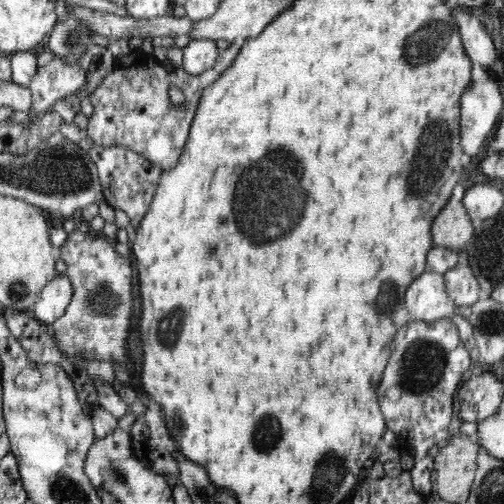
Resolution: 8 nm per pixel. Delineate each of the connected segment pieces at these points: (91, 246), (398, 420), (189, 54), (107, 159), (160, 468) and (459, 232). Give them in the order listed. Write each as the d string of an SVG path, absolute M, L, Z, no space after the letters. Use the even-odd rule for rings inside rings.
M75 230L67 234L60 248L60 258L66 264L66 275L74 287L74 296L65 308L64 314L57 318L51 332L58 341L58 347L64 349L66 357L91 361L110 361L125 366L128 361L124 352L124 340L127 340L132 310L132 264L129 256L116 253L114 243L102 234L90 234Z
M450 317L434 322L410 319L394 337L392 358L388 360L388 366L384 372L384 382L380 382L380 408L382 408L382 414L387 422L387 430L395 433L400 443L404 443L412 449L412 456L415 458L414 468L410 470L413 487L424 496L428 496L432 492L432 471L435 470L433 460L428 457L428 452L440 440L447 438L448 427L454 416L454 396L469 375L471 366L472 360L468 350Z
M192 39L182 50L182 67L193 75L212 68L220 54L214 39Z
M62 121L60 129L64 131L66 137L72 139L84 154L88 156L97 166L99 181L105 200L114 208L114 210L122 210L126 212L129 223L138 229L138 225L142 222L144 216L150 208L154 198L155 190L160 182L163 171L162 167L148 161L144 155L136 153L128 147L118 147L116 145L104 147L94 143L87 135L87 129L80 129L76 123L68 123Z
M149 399L142 402L146 410L137 416L129 432L132 455L156 474L178 477L180 469L172 456L172 442L163 435L164 420L160 420L160 406Z
M460 184L455 186L448 202L432 220L431 235L434 246L458 251L464 248L466 242L472 238L475 228L463 205L463 196L466 191L466 188Z

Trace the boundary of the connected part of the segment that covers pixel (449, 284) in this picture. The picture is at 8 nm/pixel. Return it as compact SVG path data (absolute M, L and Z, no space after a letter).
M458 263L444 274L448 296L458 306L470 306L480 296L480 285L469 264Z

